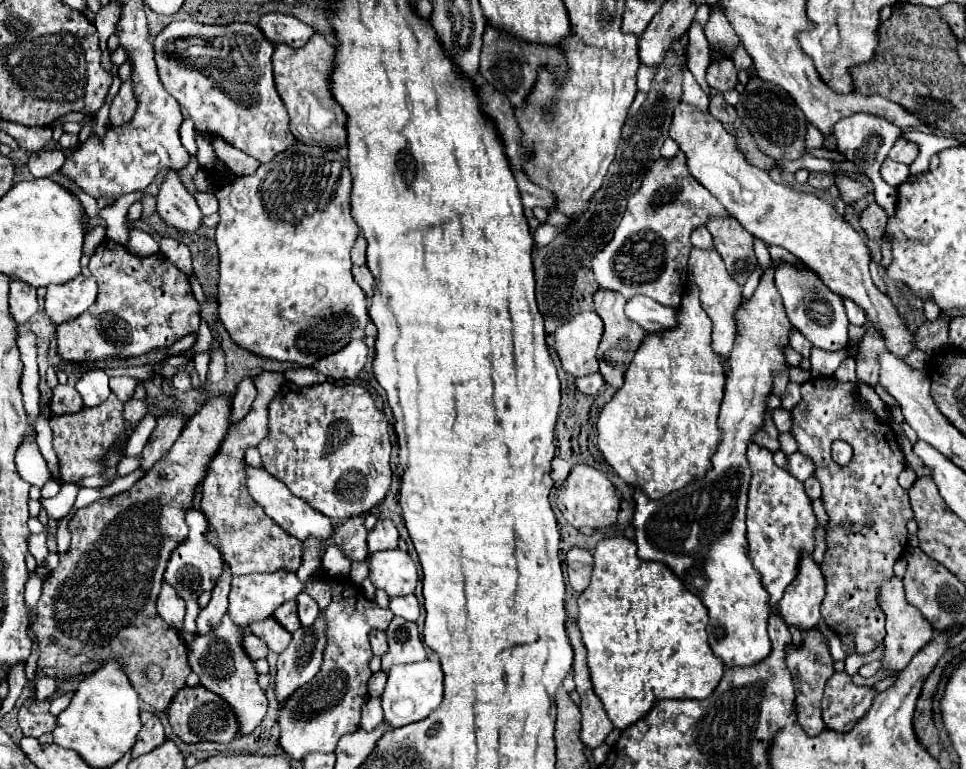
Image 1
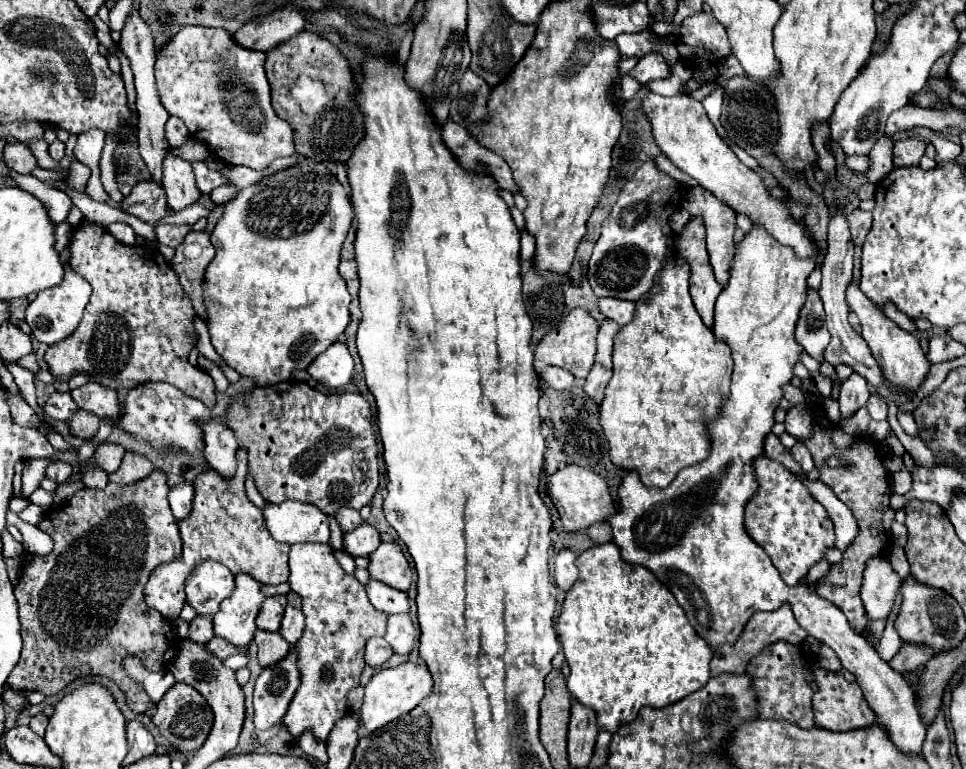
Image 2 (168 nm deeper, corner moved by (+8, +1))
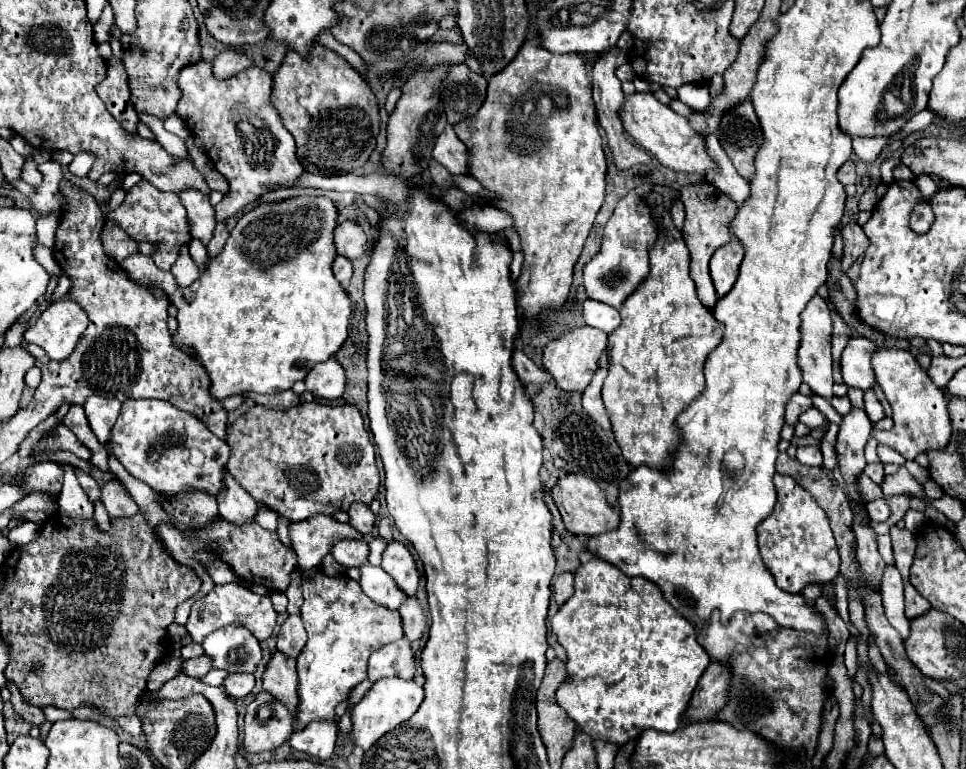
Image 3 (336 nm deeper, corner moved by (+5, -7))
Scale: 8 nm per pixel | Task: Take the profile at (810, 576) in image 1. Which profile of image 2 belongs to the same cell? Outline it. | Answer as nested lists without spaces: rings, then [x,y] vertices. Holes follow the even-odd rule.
[[[782,606],[776,612],[756,612],[744,626],[742,634],[738,636],[738,640],[734,644],[722,644],[720,648],[714,650],[714,658],[710,662],[710,676],[720,676],[720,674],[744,674],[746,670],[746,662],[760,654],[762,648],[766,648],[768,644],[774,644],[778,640],[784,642],[792,642],[792,644],[800,644],[806,640],[806,630],[796,622],[790,606]]]

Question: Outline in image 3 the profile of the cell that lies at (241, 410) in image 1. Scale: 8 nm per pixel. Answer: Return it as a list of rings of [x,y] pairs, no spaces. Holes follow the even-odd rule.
[[[229,472],[227,478],[223,478],[223,490],[219,490],[217,494],[217,502],[219,514],[233,524],[253,522],[253,516],[257,512],[257,502],[253,500],[253,496],[247,490],[243,490],[239,482],[231,478]]]

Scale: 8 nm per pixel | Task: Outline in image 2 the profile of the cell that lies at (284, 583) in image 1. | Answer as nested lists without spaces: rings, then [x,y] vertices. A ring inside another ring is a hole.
[[[236,574],[236,588],[232,596],[220,604],[220,610],[212,618],[214,634],[234,646],[248,646],[254,638],[254,620],[264,598],[260,582],[248,574]]]

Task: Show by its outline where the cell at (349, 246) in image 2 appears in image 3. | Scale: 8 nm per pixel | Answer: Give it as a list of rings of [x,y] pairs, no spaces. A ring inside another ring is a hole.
[[[347,220],[335,228],[335,246],[341,256],[355,260],[367,250],[367,236],[359,224]]]

